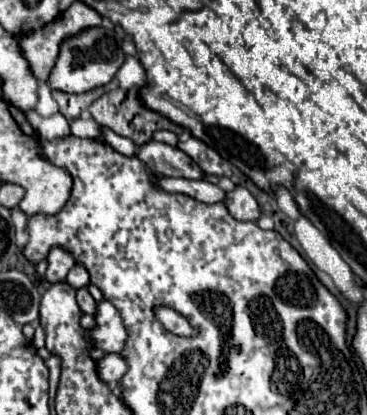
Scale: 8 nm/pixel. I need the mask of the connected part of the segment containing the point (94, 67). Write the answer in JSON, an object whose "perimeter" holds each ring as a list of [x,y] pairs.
{"perimeter":[[[91,26],[91,28],[81,30],[75,36],[65,38],[59,44],[59,56],[57,56],[57,62],[55,62],[47,82],[55,90],[83,94],[83,92],[109,84],[113,80],[115,72],[123,66],[123,62],[125,62],[125,52],[117,42],[115,32],[109,32],[103,26]]]}

